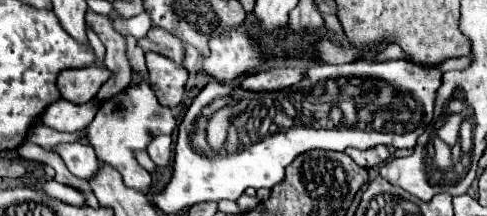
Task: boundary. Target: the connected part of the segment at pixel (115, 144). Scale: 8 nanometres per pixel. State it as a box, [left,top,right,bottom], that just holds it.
[87,81,177,193]

